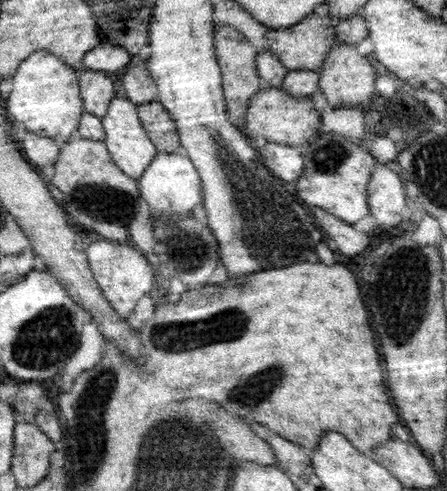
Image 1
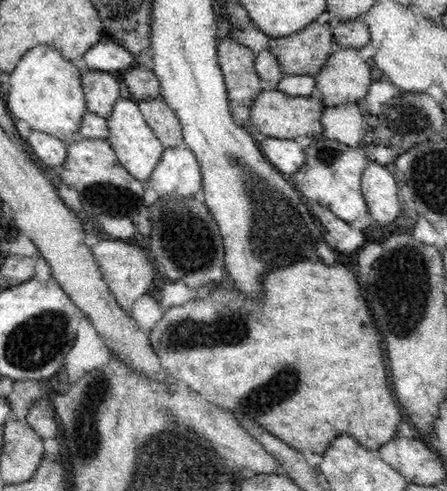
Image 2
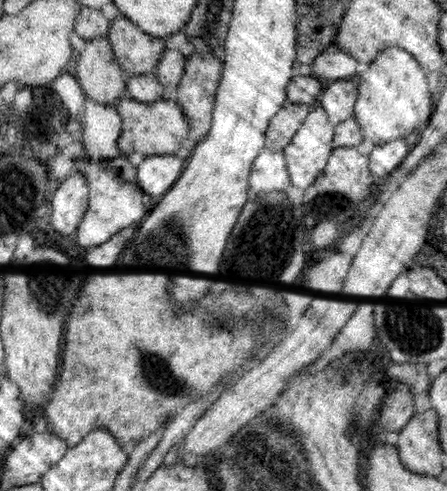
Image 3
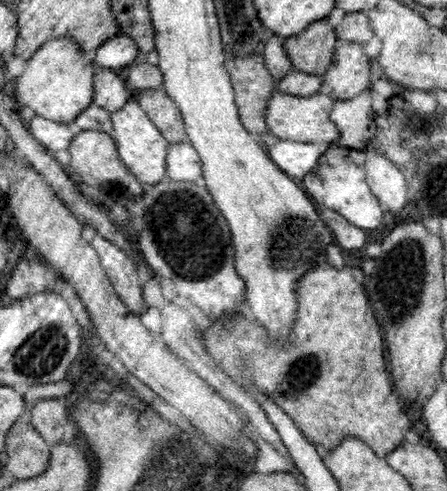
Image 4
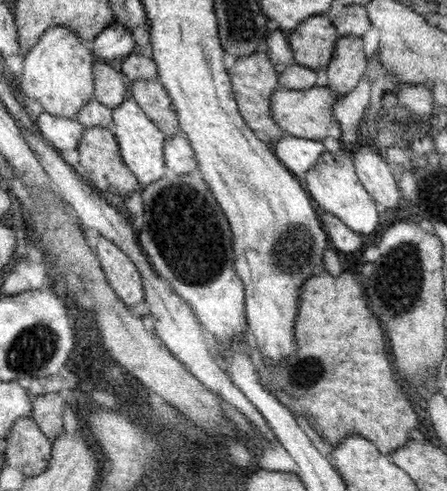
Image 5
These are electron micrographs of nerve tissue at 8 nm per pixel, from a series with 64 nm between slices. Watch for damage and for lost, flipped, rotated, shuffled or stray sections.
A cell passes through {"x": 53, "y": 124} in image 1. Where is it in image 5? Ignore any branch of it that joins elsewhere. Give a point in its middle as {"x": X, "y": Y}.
{"x": 60, "y": 73}

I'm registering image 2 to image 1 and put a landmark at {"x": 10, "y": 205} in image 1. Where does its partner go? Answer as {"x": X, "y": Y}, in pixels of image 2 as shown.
{"x": 16, "y": 209}

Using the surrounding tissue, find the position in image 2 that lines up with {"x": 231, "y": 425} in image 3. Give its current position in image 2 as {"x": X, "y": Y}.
{"x": 212, "y": 440}

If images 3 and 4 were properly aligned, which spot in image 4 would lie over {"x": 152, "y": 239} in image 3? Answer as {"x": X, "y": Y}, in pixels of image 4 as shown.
{"x": 301, "y": 220}

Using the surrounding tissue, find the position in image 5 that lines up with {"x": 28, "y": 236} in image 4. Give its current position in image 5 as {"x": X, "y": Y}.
{"x": 33, "y": 235}

